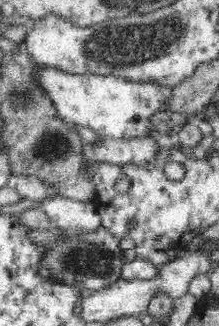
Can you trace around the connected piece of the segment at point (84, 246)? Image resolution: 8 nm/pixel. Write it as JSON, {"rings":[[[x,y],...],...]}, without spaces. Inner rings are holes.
{"rings":[[[103,224],[94,230],[69,228],[63,235],[45,247],[41,246],[41,255],[36,263],[37,273],[45,282],[58,283],[75,289],[97,291],[112,286],[123,278],[125,251],[121,249],[122,239],[109,231]]]}

